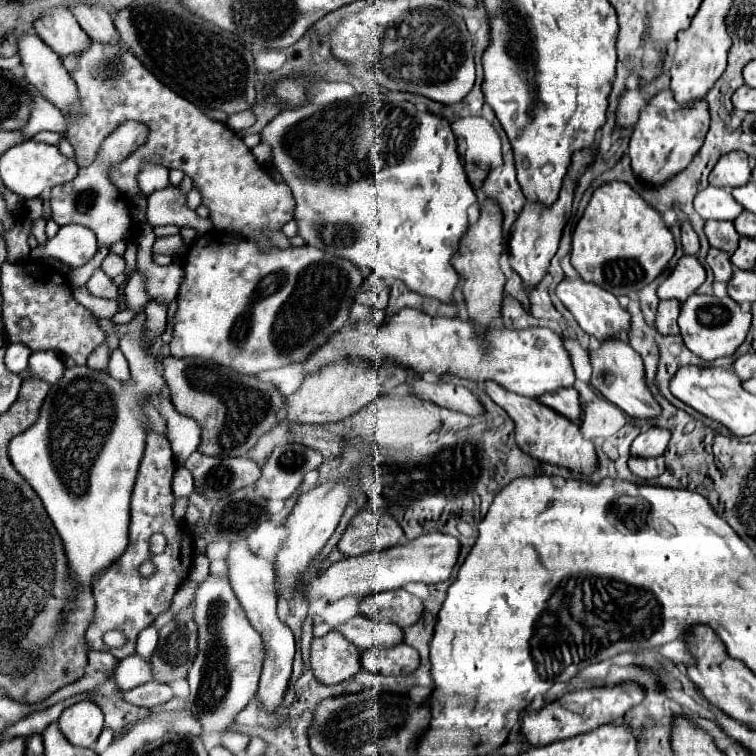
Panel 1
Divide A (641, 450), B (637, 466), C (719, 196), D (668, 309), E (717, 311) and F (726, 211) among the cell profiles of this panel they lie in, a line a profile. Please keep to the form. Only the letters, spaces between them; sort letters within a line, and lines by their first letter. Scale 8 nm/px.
A
B
C F
D
E

